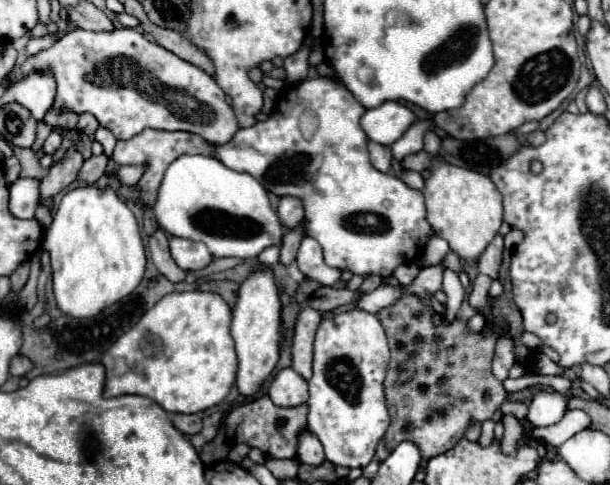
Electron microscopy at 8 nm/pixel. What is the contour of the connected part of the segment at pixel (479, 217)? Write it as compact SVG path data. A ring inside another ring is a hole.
M429 130L425 134L423 150L431 156L431 174L425 180L423 196L427 206L427 222L433 226L435 234L445 238L453 252L461 256L465 262L477 262L483 246L491 242L503 222L503 198L497 186L491 182L489 176L479 174L475 170L467 170L461 166L447 164L437 156L439 150L439 136Z

